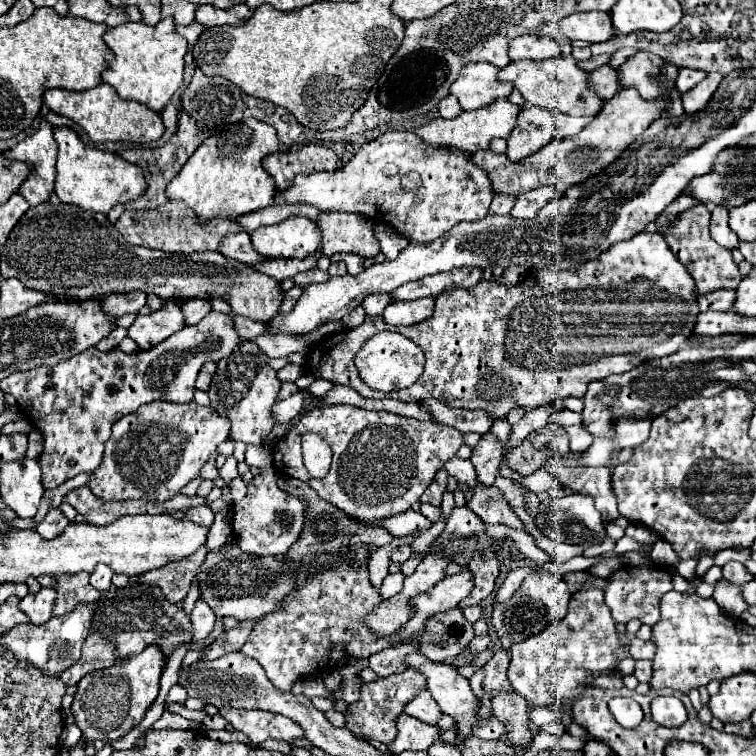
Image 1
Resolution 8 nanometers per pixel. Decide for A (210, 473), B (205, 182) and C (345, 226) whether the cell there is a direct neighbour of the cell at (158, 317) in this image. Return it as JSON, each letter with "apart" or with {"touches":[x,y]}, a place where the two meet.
{"A":"apart","B":"apart","C":"apart"}

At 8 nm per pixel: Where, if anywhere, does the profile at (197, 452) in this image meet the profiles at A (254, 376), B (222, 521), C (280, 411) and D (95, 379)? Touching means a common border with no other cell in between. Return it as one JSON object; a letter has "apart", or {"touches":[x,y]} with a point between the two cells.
{"A":{"touches":[226,417]},"B":"apart","C":"apart","D":{"touches":[131,413]}}

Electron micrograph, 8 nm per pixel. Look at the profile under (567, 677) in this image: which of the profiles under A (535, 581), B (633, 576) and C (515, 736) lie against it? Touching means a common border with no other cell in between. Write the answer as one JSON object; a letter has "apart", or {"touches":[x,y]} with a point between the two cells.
{"A":{"touches":[547,627]},"B":{"touches":[608,607]},"C":{"touches":[522,697]}}

